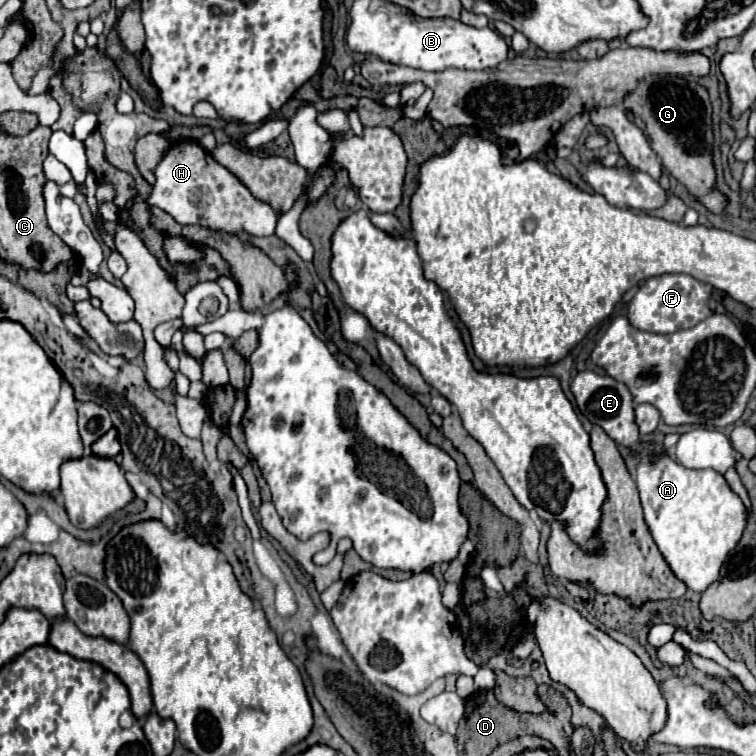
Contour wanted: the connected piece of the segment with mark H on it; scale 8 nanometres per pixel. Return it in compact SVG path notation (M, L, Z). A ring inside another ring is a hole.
M178 141L168 149L156 167L156 183L150 203L184 225L202 225L226 233L246 231L254 237L274 235L278 221L278 215L268 203L254 199L244 183L236 175L230 175L230 171L211 155L206 155L202 161L202 145L198 141Z

